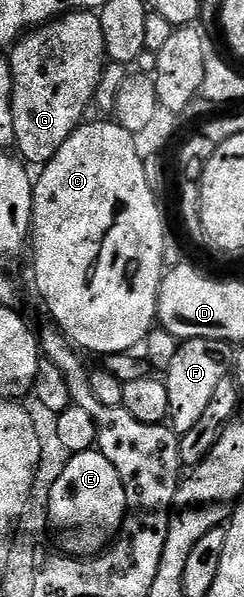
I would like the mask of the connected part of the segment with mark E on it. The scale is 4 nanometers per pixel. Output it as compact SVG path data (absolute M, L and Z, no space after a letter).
M95 449L74 454L49 496L49 529L59 540L58 548L68 557L80 559L102 554L118 537L126 516L125 487L113 463Z

